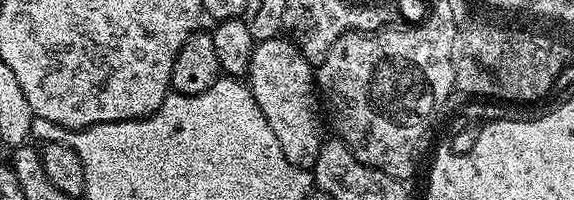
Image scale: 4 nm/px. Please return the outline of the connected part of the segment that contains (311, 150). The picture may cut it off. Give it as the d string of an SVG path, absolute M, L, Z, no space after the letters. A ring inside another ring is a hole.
M286 36L265 39L255 46L246 80L251 86L253 99L257 99L257 107L261 107L261 115L269 119L269 127L273 127L273 135L277 135L277 143L281 143L281 151L285 151L285 159L289 159L289 163L302 169L311 169L325 140L323 134L325 121L321 116L321 101L317 96L317 77L313 72L313 66L305 59L305 55L297 48L295 42Z

